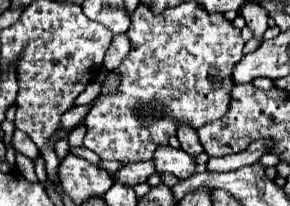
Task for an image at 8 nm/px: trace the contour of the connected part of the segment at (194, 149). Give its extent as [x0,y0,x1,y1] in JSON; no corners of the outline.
[178,126,202,156]

